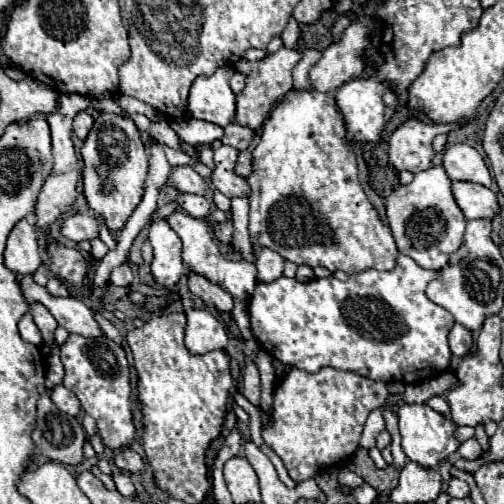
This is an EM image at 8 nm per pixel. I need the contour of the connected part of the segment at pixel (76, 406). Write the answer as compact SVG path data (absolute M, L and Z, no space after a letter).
M57 385L53 389L53 395L51 395L53 403L63 411L63 413L69 413L69 415L79 415L81 411L81 403L79 399L75 399L75 393L73 391L67 391L63 385Z

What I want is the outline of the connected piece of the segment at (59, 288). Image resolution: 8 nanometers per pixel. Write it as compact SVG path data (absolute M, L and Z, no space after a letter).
M51 277L51 279L49 279L47 291L51 291L51 295L57 295L57 297L67 297L67 295L69 295L65 283L61 283L59 277Z

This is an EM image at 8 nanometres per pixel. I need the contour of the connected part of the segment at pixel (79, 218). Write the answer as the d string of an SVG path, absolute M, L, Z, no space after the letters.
M71 215L67 219L63 219L61 223L61 235L65 239L71 239L71 241L83 241L83 239L93 239L99 235L99 229L97 229L99 221L95 217L89 217L89 215Z

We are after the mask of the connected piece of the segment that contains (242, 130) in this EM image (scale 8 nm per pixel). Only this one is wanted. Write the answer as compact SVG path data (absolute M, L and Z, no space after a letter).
M237 123L227 125L227 127L225 127L225 135L223 135L223 139L221 139L223 145L229 145L229 147L239 149L239 151L245 149L245 147L249 145L249 141L251 141L249 129L247 129L247 127L241 127L241 125L237 125Z

